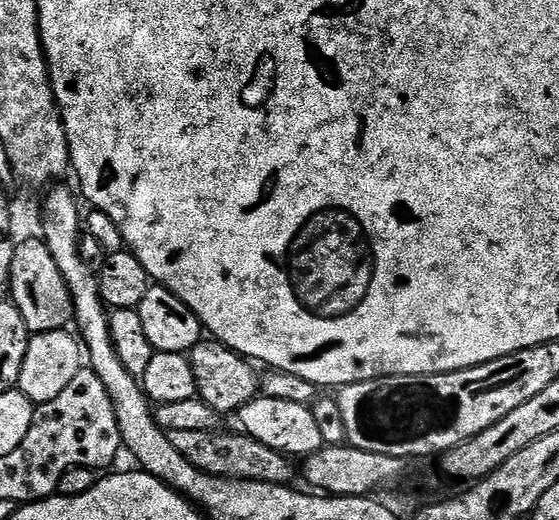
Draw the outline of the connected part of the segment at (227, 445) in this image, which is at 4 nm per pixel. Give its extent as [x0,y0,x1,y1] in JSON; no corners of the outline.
[169,430,296,485]

